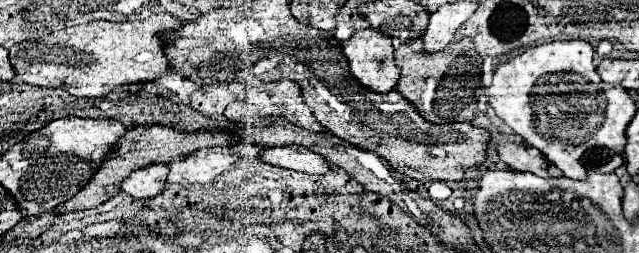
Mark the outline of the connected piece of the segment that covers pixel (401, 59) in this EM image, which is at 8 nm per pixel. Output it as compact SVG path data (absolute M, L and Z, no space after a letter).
M462 38L452 42L444 52L424 56L414 42L402 44L394 52L396 66L400 68L400 80L396 92L400 92L410 104L416 106L420 116L432 124L470 122L476 114L478 98L484 94L482 88L482 58L474 52L472 40Z

